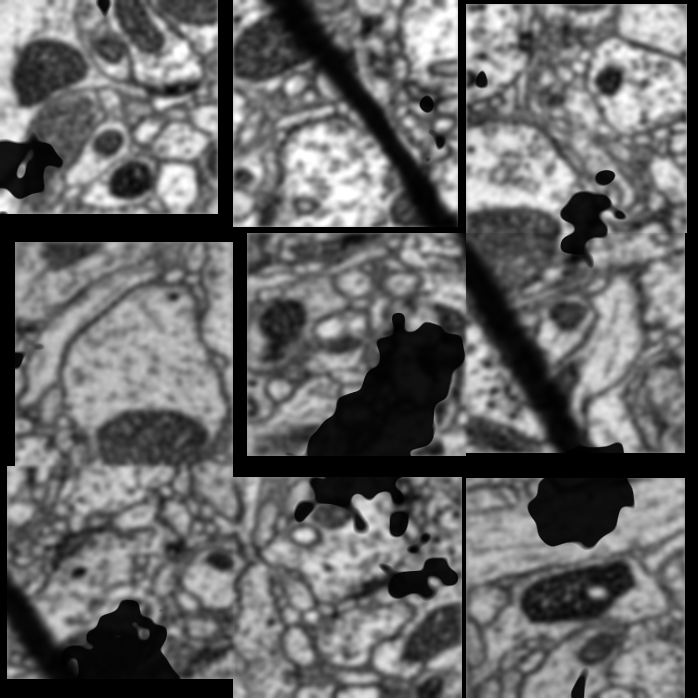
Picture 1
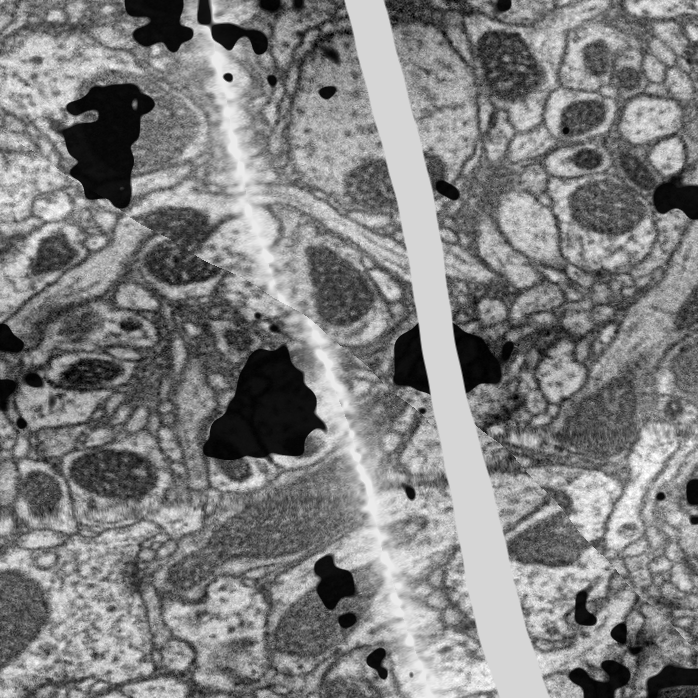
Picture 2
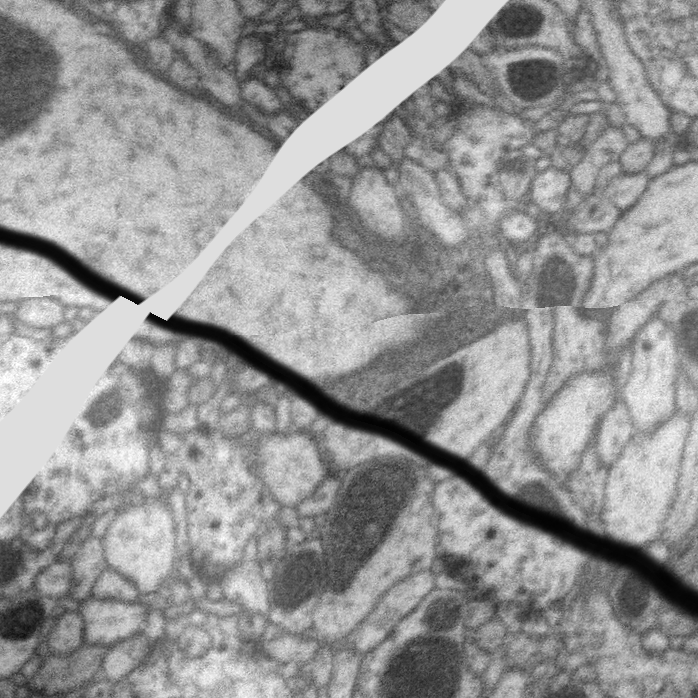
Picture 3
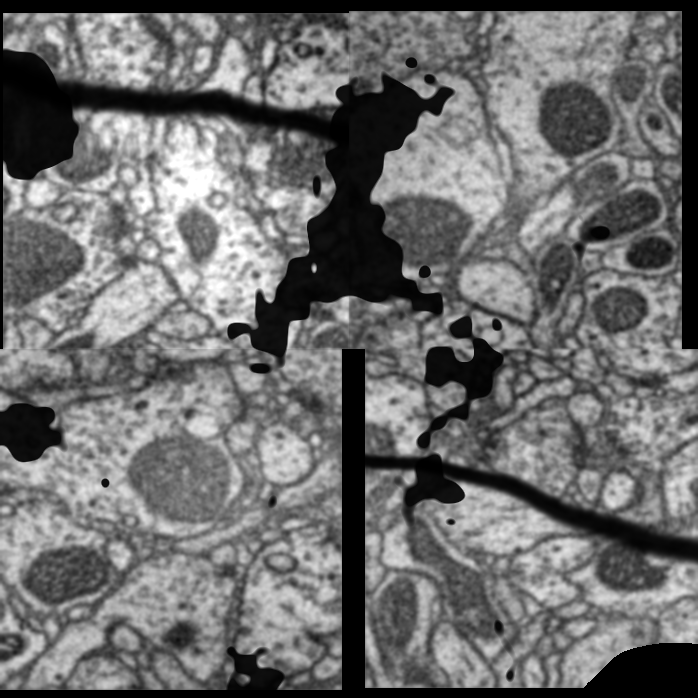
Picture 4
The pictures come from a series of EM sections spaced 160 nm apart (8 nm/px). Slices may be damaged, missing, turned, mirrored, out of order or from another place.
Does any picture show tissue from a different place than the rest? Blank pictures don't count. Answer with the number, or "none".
3

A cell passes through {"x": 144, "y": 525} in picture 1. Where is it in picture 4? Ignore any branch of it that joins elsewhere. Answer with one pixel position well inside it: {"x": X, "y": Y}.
{"x": 206, "y": 350}

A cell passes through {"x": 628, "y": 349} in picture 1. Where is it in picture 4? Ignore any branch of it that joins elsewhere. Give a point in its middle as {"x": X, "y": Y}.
{"x": 405, "y": 607}

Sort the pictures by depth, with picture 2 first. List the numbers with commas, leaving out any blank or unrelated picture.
2, 4, 1

